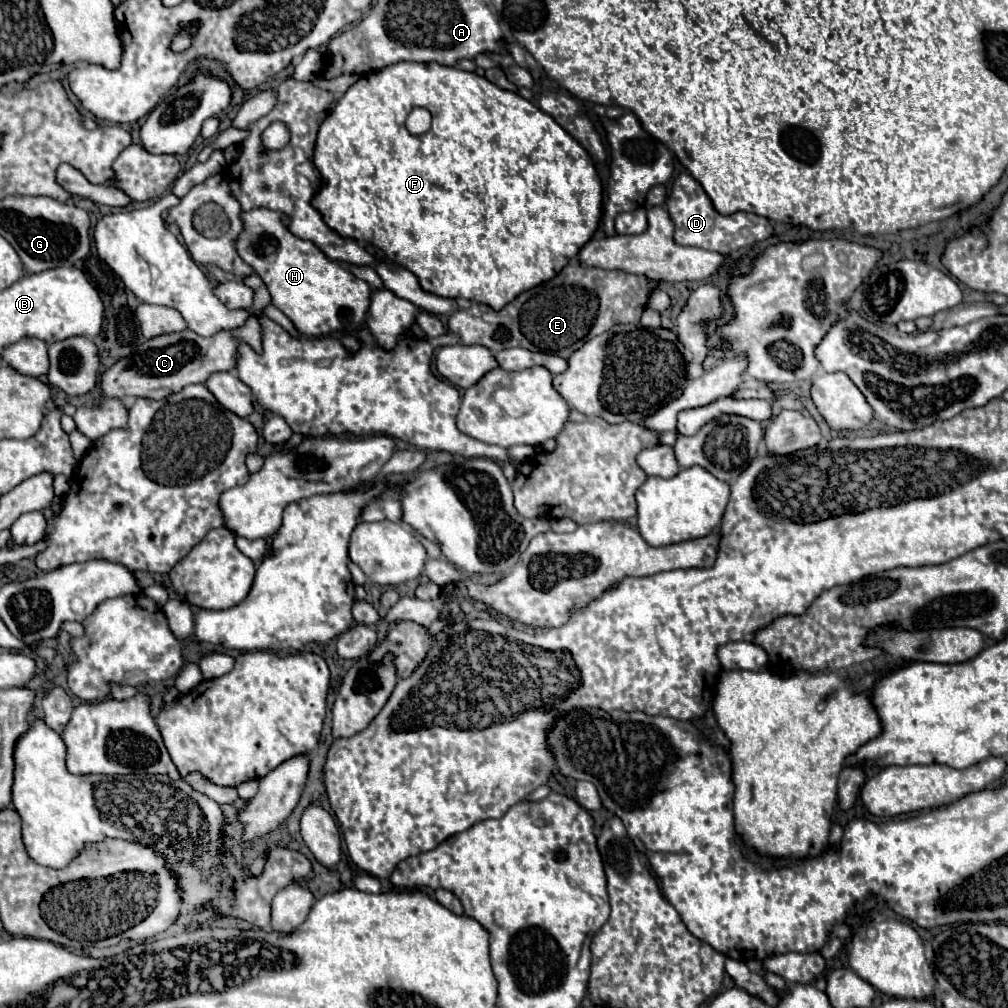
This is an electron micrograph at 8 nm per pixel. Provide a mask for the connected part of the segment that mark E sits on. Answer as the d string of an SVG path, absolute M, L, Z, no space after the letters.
M574 258L558 276L522 292L500 312L484 304L474 304L468 310L454 312L448 318L448 330L460 336L462 344L480 344L492 352L520 346L530 352L568 358L584 342L606 332L614 324L638 324L652 290L658 286L660 282L646 276L590 268Z

